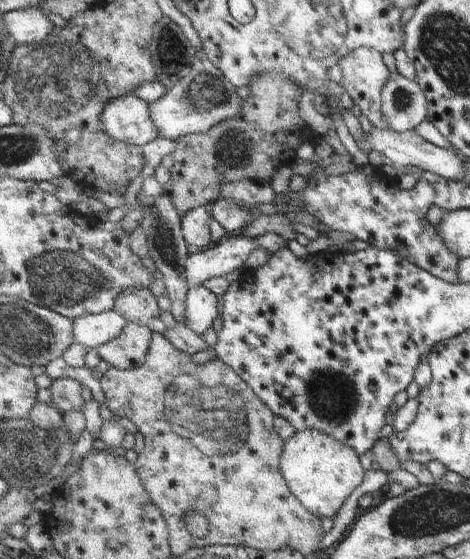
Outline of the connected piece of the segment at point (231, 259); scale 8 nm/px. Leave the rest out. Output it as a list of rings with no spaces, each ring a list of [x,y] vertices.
[[[227,234],[210,248],[193,251],[184,264],[189,288],[196,289],[211,279],[231,276],[234,270],[243,271],[246,258],[257,248],[260,247],[251,237]]]

